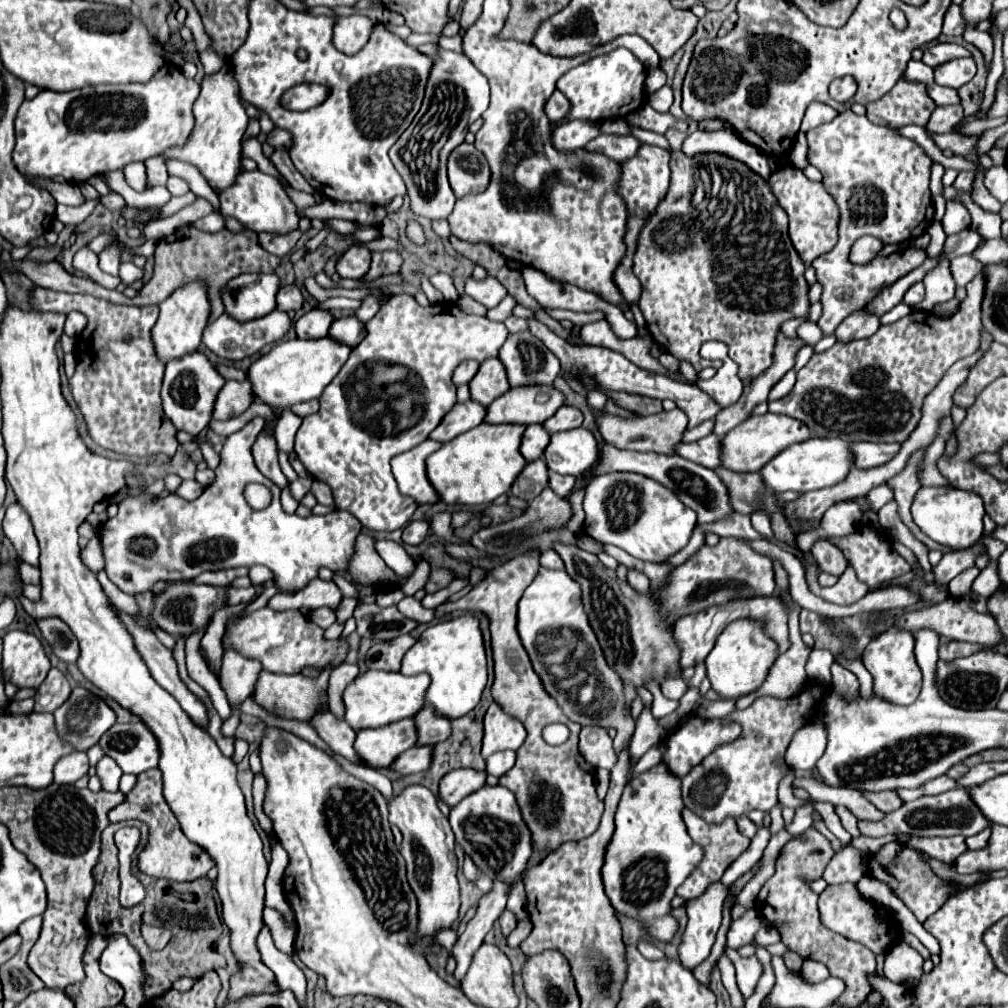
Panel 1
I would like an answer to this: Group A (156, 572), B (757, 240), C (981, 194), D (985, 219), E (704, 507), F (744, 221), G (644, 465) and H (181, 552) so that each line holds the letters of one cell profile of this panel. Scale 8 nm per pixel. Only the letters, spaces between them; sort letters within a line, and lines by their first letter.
A H
B F
C
D
E G

